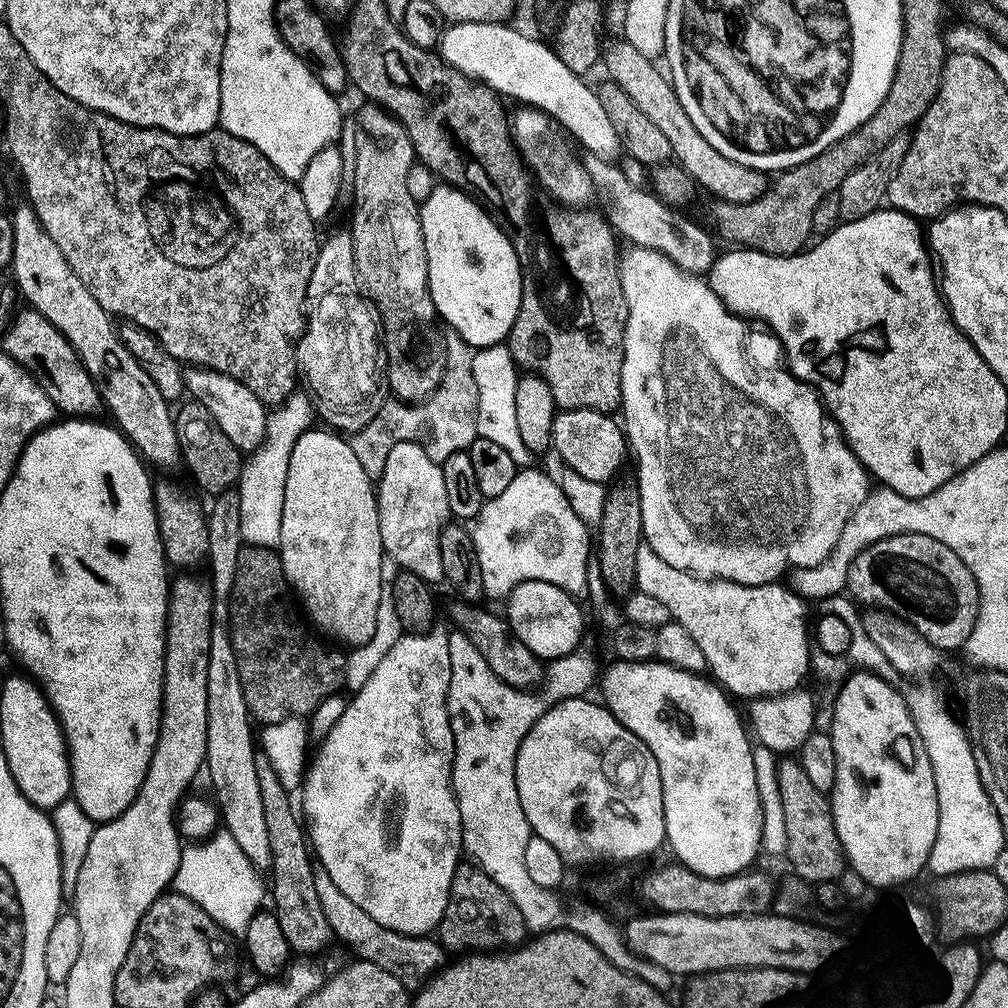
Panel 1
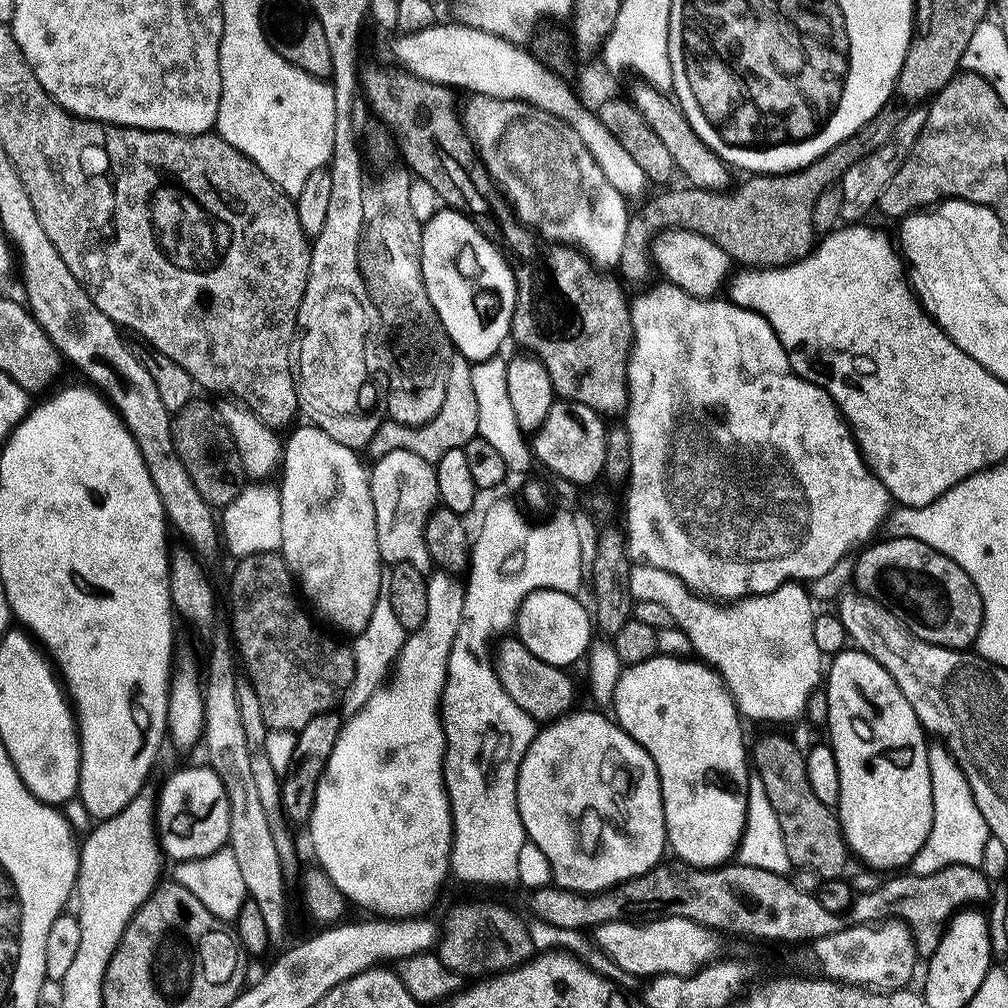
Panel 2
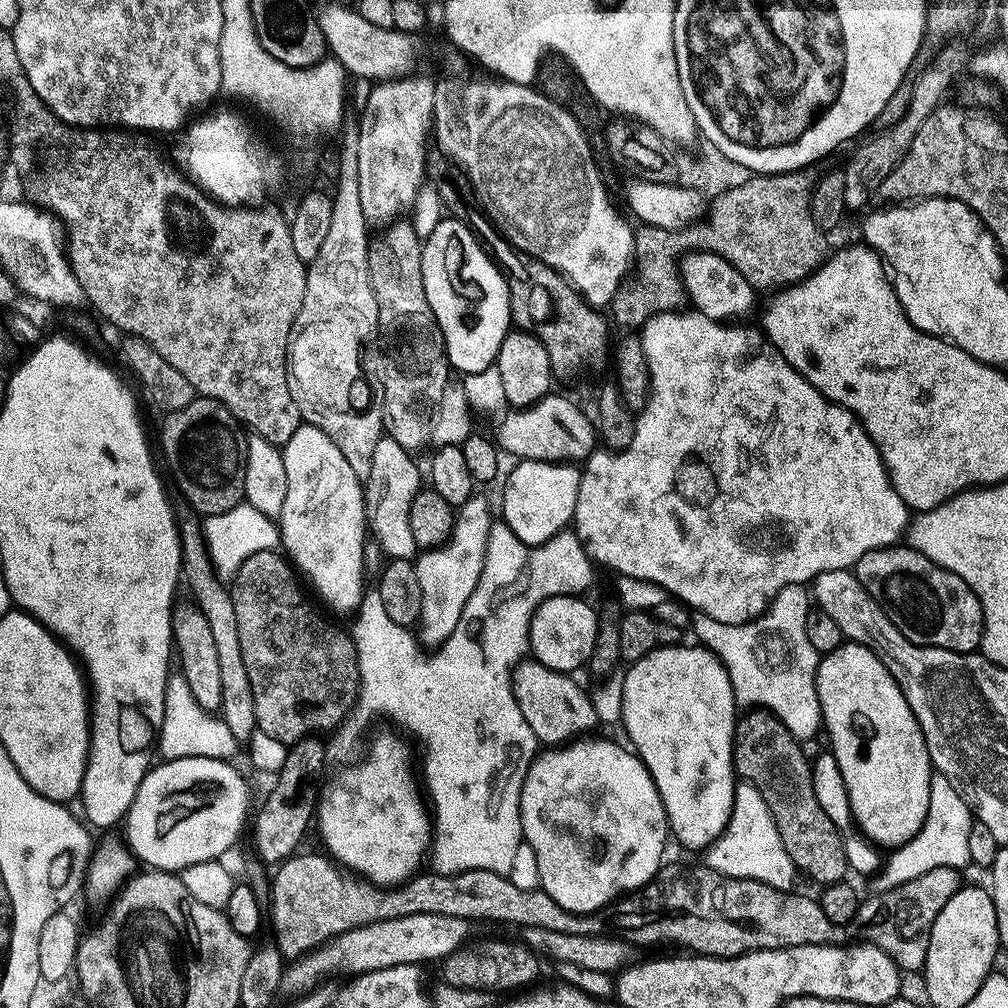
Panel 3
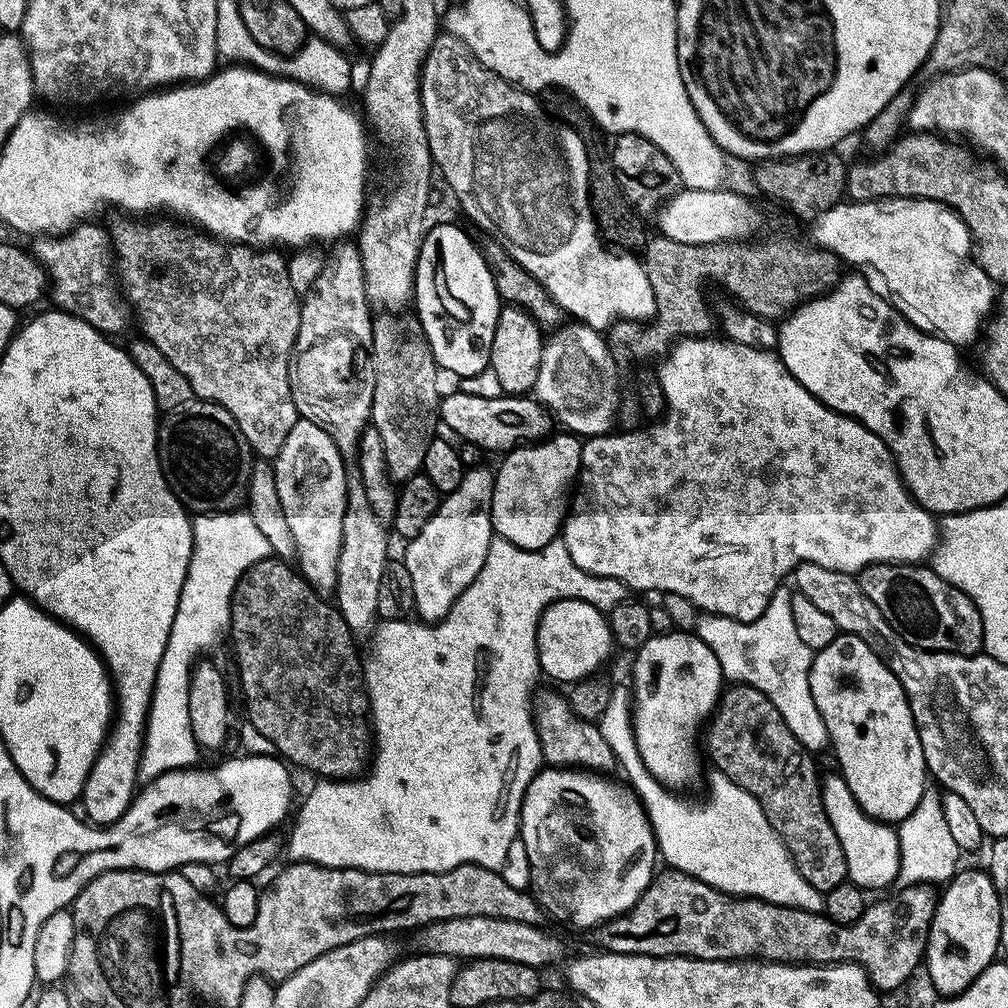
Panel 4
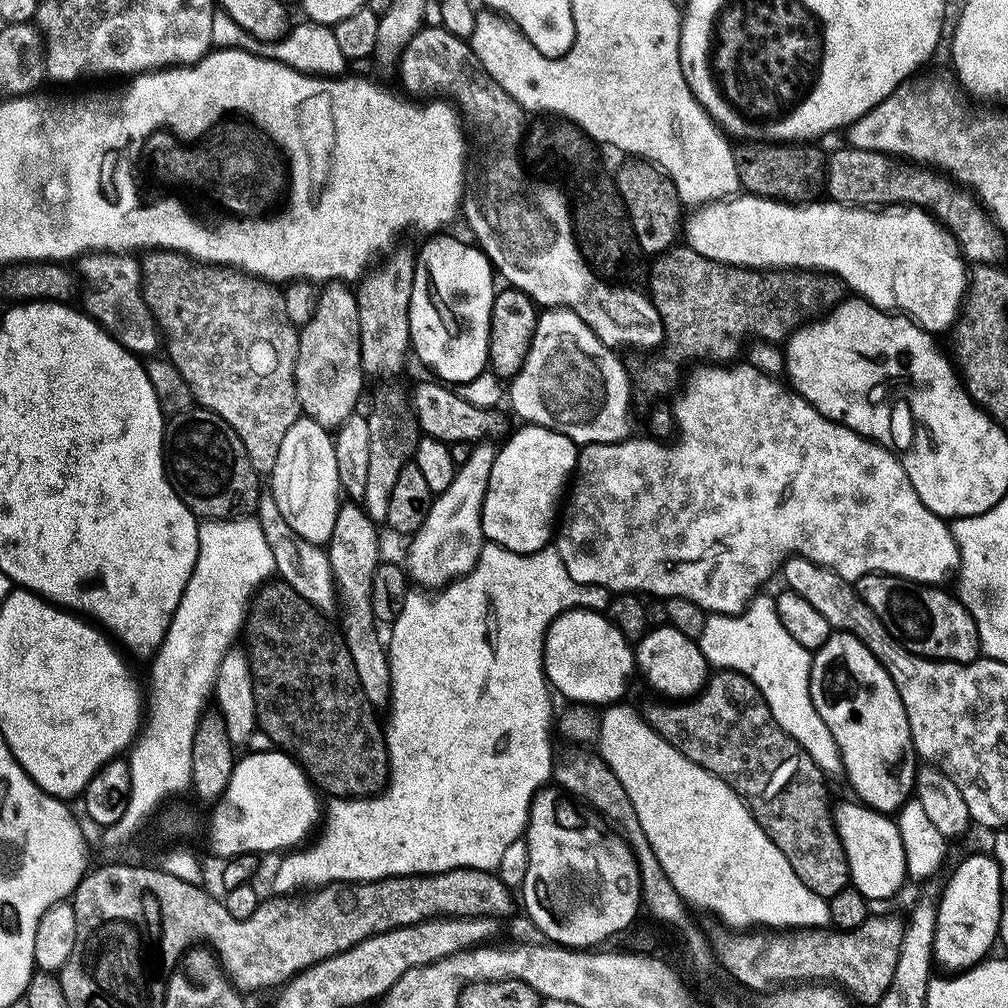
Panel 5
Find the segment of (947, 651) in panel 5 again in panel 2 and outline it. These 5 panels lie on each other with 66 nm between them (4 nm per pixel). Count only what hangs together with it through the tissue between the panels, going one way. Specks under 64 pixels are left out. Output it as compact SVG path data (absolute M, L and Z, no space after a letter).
M881 539L859 553L861 556L856 564L855 587L890 610L918 640L939 648L953 648L955 652L971 649L984 625L984 603L978 594L975 580L970 578L970 574L966 574L966 570L962 570L962 566L958 566L958 562L946 558L946 554L938 554L938 550L922 542L891 539Z

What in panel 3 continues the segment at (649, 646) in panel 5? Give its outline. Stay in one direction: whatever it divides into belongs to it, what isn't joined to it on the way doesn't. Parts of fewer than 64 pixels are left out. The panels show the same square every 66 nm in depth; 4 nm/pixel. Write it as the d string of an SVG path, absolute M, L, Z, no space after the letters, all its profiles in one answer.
M661 646L631 665L624 677L622 728L632 739L631 747L650 770L668 815L670 832L688 848L707 850L728 828L734 810L736 775L736 726L738 705L726 666L703 646Z

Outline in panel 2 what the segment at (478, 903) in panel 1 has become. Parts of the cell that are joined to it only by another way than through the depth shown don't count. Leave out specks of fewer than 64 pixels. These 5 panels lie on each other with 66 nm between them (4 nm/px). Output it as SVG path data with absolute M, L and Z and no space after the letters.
M460 904L442 924L442 939L438 955L455 976L487 978L502 972L513 972L530 963L538 949L529 921L524 921L504 904Z

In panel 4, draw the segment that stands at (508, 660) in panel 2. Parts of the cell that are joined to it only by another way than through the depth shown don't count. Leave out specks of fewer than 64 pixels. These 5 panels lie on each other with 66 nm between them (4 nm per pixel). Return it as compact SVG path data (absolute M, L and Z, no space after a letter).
M541 691L534 700L536 733L542 746L544 764L554 768L575 768L608 774L617 767L614 754L595 723L585 723L576 716L567 695Z

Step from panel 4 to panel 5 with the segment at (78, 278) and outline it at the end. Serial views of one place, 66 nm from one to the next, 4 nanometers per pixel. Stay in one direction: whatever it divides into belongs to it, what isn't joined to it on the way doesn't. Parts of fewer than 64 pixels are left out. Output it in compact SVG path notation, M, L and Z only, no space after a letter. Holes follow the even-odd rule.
M93 252L79 261L78 276L88 283L83 311L101 324L128 352L141 358L152 358L162 348L162 333L152 307L144 297L144 273L133 255ZM80 267L80 268L79 268Z

